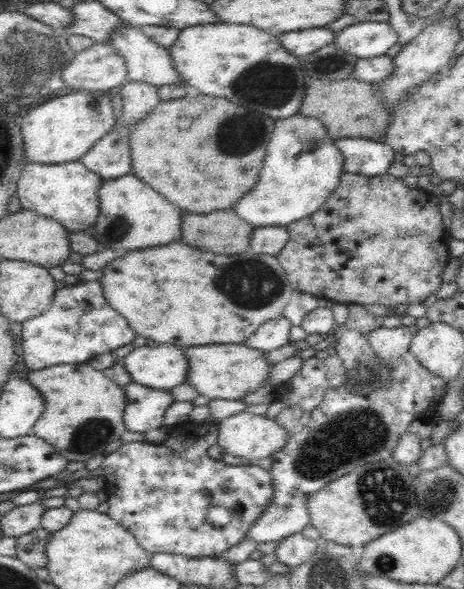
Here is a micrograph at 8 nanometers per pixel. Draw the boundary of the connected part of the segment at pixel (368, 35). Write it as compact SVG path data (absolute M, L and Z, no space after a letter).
M361 21L335 32L333 45L358 58L371 59L384 56L394 46L397 33L388 22Z

